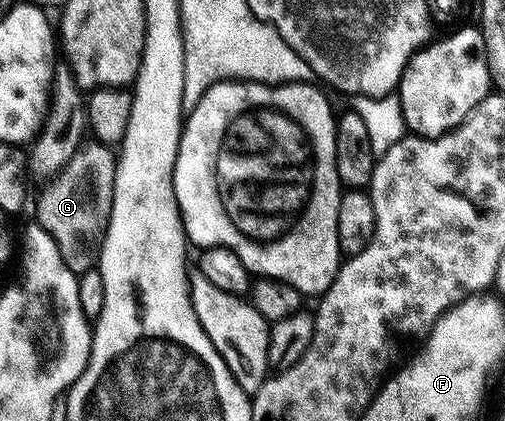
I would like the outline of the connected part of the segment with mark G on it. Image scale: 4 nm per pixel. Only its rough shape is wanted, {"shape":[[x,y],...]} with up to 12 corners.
{"shape":[[84,142],[34,218],[78,276],[107,235],[116,162]]}

